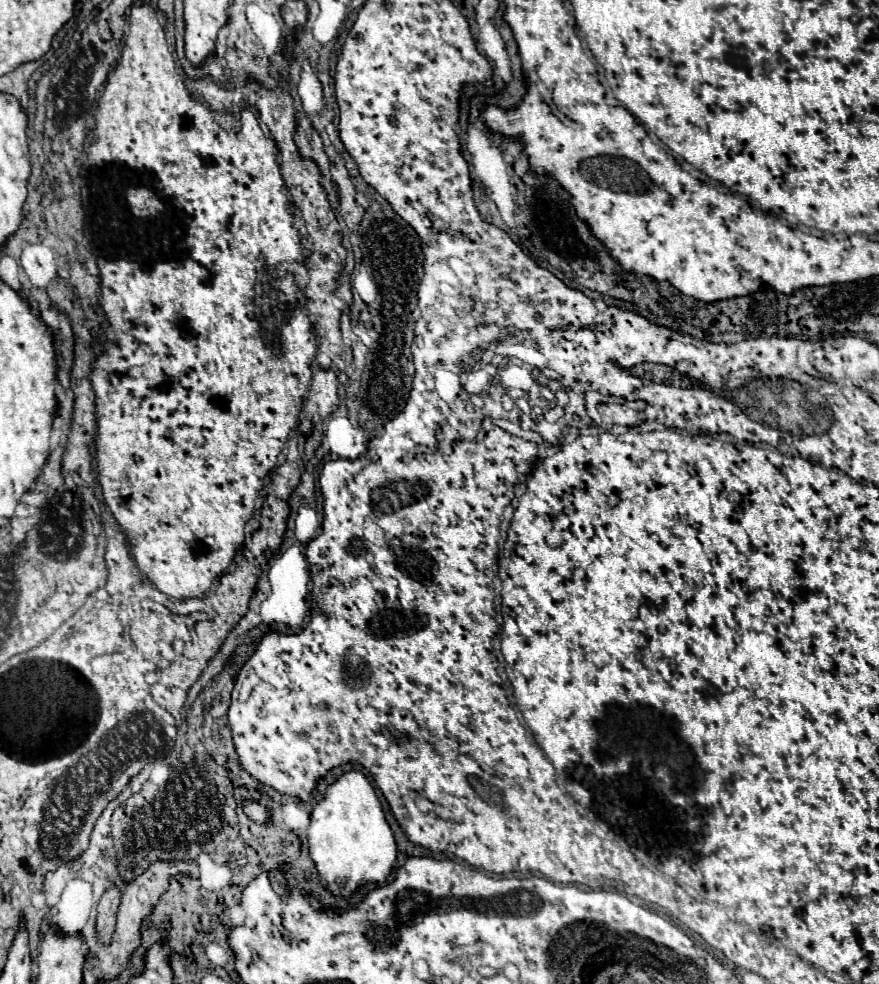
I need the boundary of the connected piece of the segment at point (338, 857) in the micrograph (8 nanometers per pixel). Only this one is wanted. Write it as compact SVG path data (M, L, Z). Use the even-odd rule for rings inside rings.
M358 770L346 772L332 786L328 786L324 800L320 804L316 804L316 808L312 810L310 828L308 828L308 852L316 864L318 878L326 882L326 888L334 896L350 898L364 884L384 884L386 882L386 878L390 876L392 866L396 862L396 842L394 842L392 830L384 818L380 800L376 796L374 788L370 786L368 778L362 772L358 772Z

